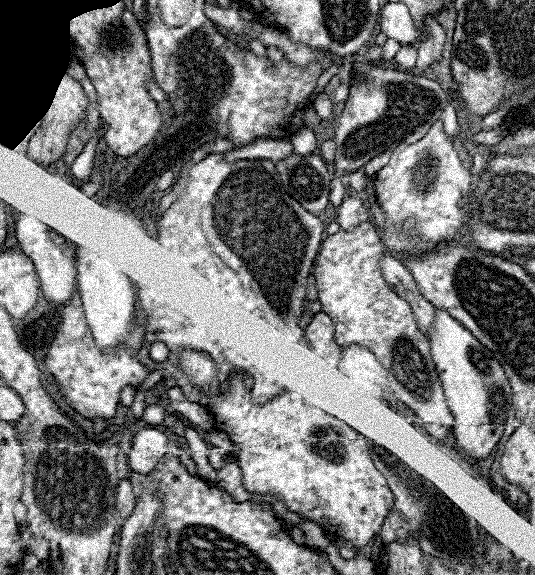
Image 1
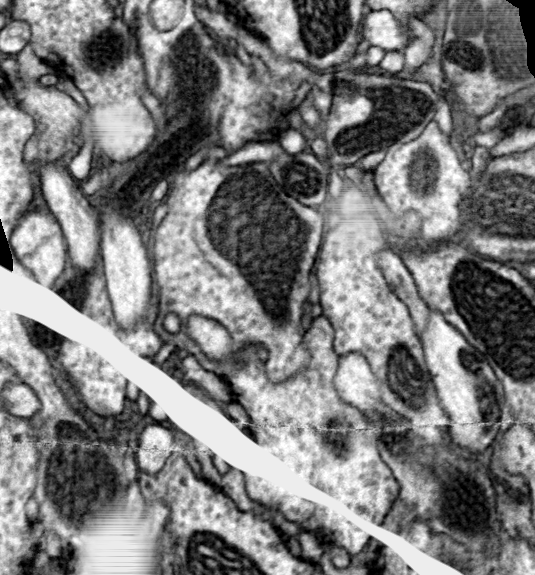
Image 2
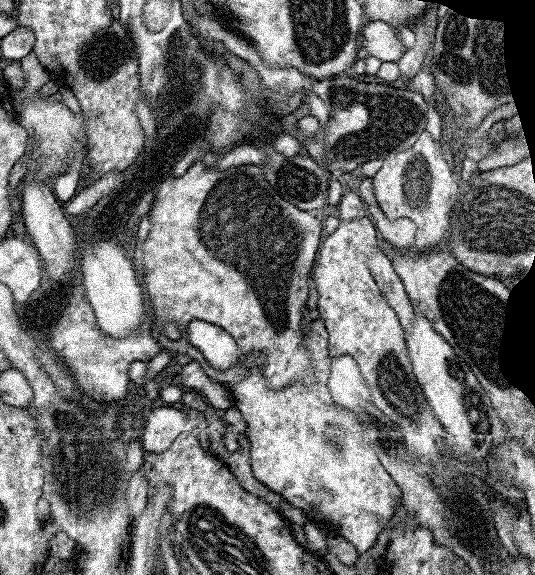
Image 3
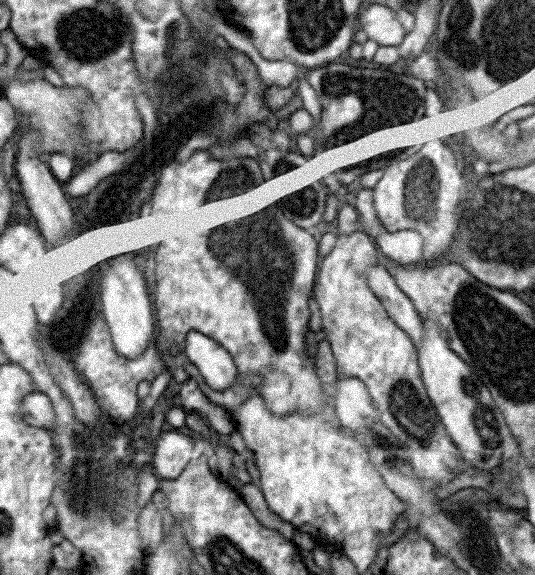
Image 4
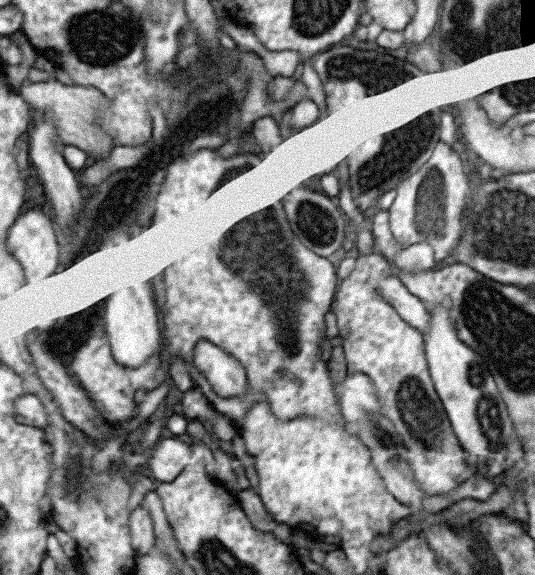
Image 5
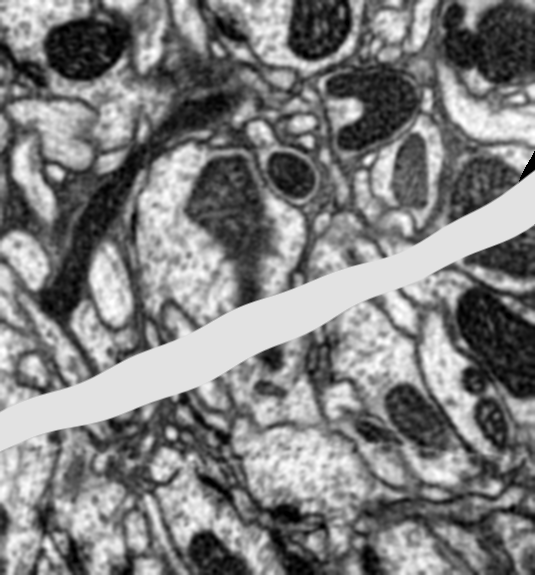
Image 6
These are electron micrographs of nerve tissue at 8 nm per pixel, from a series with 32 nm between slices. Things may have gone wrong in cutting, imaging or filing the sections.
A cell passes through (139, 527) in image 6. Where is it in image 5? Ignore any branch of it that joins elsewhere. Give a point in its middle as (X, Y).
(140, 523)

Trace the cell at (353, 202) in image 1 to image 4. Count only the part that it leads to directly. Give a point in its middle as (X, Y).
(348, 221)

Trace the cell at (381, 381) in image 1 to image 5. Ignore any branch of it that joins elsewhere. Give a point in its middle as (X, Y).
(356, 392)

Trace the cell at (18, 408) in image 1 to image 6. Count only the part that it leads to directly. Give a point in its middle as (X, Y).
(34, 370)

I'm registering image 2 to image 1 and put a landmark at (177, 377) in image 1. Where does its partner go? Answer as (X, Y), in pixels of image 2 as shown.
(190, 346)

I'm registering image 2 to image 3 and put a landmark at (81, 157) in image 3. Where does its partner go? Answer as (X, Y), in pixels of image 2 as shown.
(91, 141)

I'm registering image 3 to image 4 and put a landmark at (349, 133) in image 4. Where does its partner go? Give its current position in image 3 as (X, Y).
(357, 139)

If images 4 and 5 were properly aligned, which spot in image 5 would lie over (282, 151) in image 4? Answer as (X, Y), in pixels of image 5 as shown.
(306, 191)

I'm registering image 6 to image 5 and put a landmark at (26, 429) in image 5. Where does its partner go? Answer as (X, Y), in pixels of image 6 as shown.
(25, 390)

